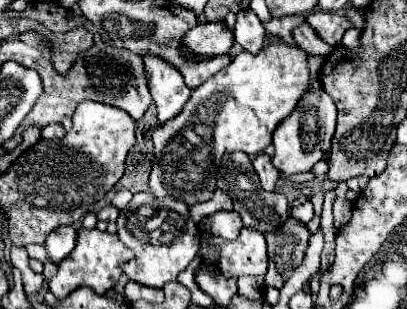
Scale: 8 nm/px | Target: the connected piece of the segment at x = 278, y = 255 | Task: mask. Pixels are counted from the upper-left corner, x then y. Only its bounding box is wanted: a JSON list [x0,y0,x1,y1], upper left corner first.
[264,218,310,290]

